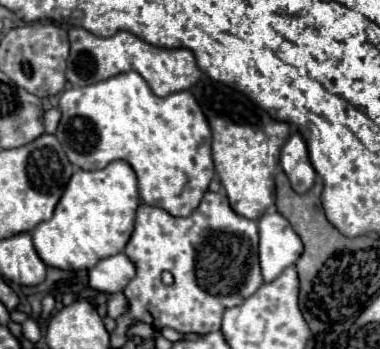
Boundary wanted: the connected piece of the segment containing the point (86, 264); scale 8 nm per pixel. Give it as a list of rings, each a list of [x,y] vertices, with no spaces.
[[[112,161],[100,171],[76,169],[64,195],[60,197],[50,221],[32,229],[32,241],[38,257],[48,267],[62,271],[88,271],[100,259],[122,253],[132,231],[140,203],[136,173],[124,161]]]

